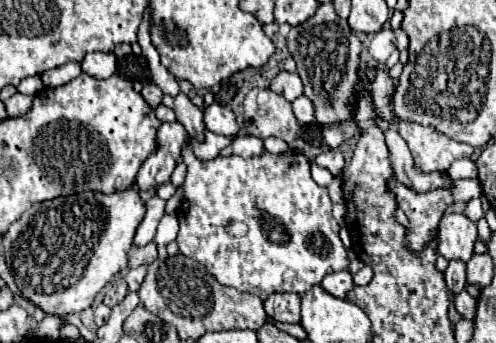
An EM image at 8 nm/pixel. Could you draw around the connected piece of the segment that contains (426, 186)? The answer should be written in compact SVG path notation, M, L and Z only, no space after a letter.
M388 126L388 130L384 132L386 136L386 146L390 150L390 160L392 160L392 170L396 174L396 178L414 188L416 192L428 192L428 190L436 190L436 188L450 188L452 186L452 178L444 172L432 172L432 174L422 174L412 160L412 154L408 150L408 144L402 140L402 136L396 132L396 128Z

